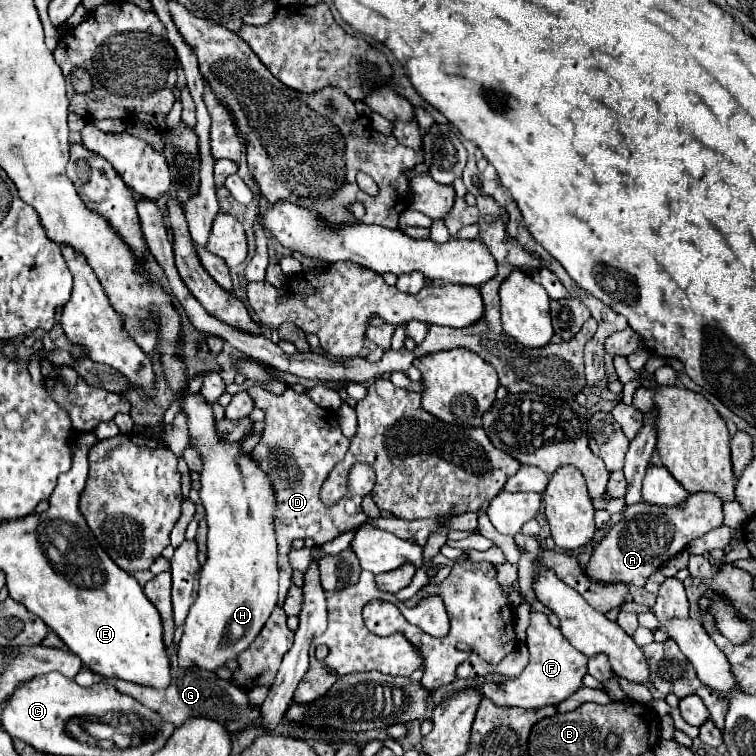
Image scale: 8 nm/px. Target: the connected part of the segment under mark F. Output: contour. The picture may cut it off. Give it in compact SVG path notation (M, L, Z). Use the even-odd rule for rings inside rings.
M531 612L531 624L527 628L527 648L529 648L529 664L527 668L513 680L505 680L501 684L485 682L483 692L495 706L519 706L519 708L543 708L547 704L559 704L569 698L577 688L583 686L583 676L587 674L587 656L577 652L565 636L561 636L559 628L553 628L543 612Z

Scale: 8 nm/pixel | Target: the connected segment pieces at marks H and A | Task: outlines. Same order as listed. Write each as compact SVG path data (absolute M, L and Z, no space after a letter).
M199 394L185 396L181 410L189 416L191 446L203 458L199 494L207 512L205 520L209 524L209 532L207 532L207 562L199 578L199 596L189 610L177 654L179 654L181 668L217 670L217 668L223 668L227 660L237 658L243 650L249 648L249 644L257 638L267 618L271 616L273 608L277 606L279 566L277 542L273 532L275 500L273 500L273 486L269 484L269 478L265 476L265 472L257 468L255 460L251 460L251 456L243 456L237 444L221 440L221 436L215 430L213 410L203 396Z
M691 494L681 508L657 508L655 504L633 504L625 508L625 518L611 526L605 538L595 546L593 556L585 568L585 574L595 582L605 584L635 584L645 586L647 578L661 568L661 560L667 562L687 544L705 532L723 524L723 502L713 494Z

